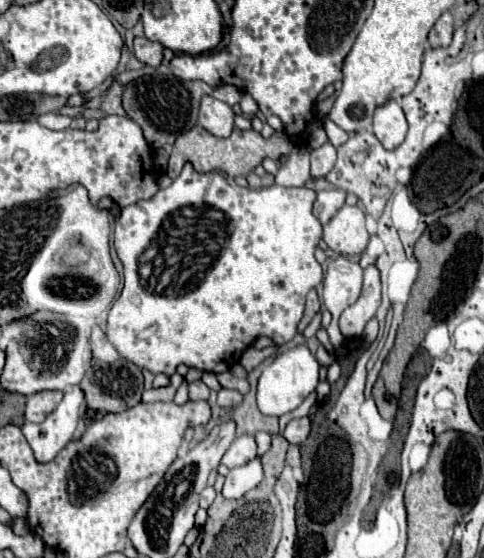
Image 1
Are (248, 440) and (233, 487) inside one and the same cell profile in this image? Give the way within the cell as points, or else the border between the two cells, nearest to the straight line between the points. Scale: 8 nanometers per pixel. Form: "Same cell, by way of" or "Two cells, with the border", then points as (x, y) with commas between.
Two cells, with the border (229, 470), (232, 470), (236, 467), (241, 467), (242, 465), (246, 465), (246, 463), (253, 461), (257, 456)

